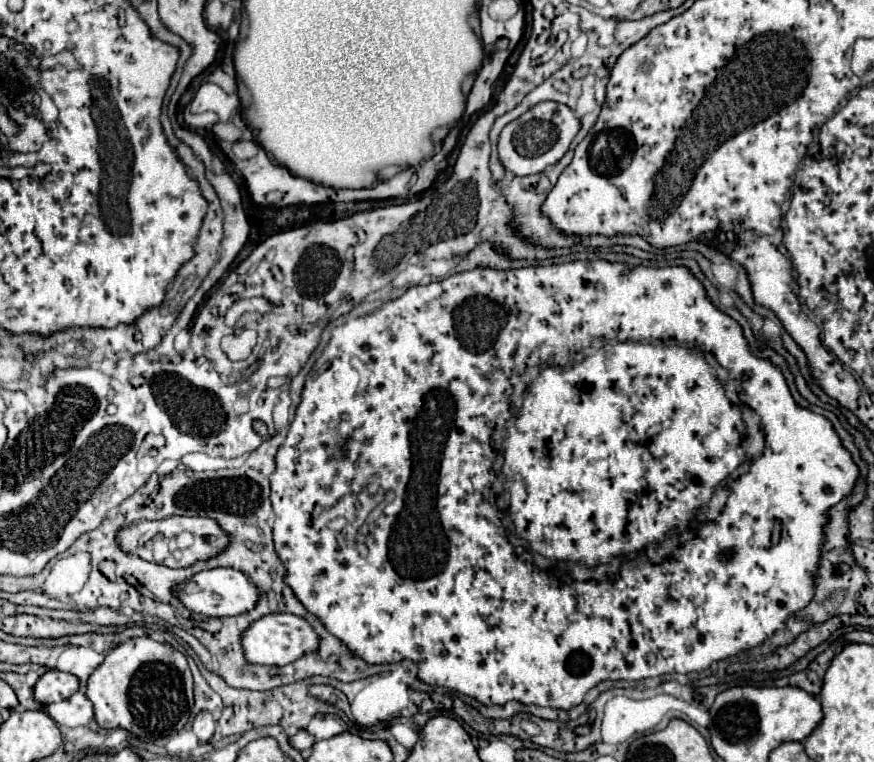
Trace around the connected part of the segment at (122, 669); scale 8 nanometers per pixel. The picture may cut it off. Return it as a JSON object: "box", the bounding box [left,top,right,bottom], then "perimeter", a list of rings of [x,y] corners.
{"box":[87,636,193,740],"perimeter":[[[139,636],[115,646],[105,656],[103,664],[89,676],[87,698],[93,702],[101,728],[125,728],[143,740],[157,740],[187,724],[193,708],[193,676],[179,650]]]}

